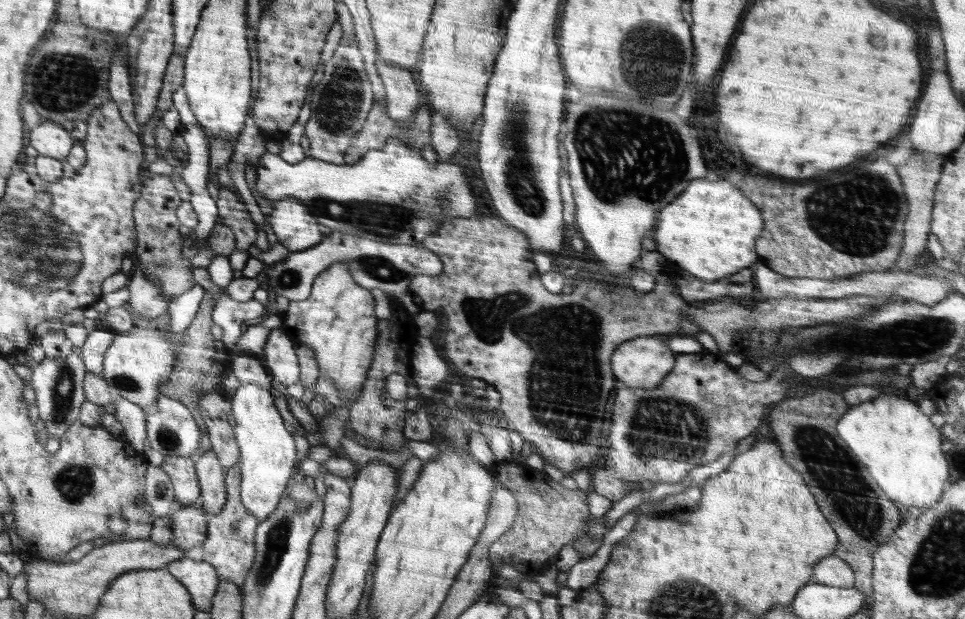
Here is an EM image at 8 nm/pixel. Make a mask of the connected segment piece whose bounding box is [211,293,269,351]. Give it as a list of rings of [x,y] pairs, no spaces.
[[[224,293],[215,302],[211,312],[214,324],[222,328],[222,342],[226,348],[235,350],[237,342],[242,336],[244,322],[257,323],[269,312],[269,308],[256,299],[250,301],[237,301]]]

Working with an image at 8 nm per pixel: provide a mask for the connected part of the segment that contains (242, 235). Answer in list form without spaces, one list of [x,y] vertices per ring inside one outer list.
[[[221,185],[217,209],[219,218],[216,221],[220,221],[231,228],[235,234],[236,248],[249,254],[248,249],[254,244],[257,237],[257,226],[249,215],[244,200],[230,188]]]

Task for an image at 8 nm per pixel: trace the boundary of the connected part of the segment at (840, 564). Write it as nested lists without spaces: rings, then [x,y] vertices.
[[[838,556],[821,558],[813,568],[812,583],[834,587],[854,587],[854,571]]]

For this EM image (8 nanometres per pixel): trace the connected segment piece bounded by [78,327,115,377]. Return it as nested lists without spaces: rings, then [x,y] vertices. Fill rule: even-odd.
[[[96,328],[88,333],[79,353],[84,361],[87,373],[102,377],[103,358],[108,347],[112,344],[115,332],[110,328]]]

